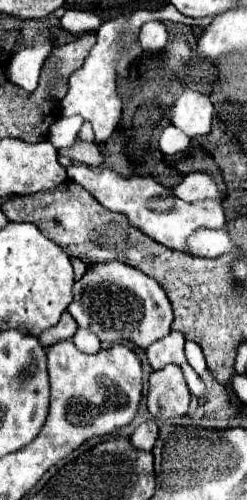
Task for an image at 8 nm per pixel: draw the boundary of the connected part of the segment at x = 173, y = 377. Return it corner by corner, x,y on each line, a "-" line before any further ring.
171,364
154,371
151,376
157,380
149,382
149,394
147,394
149,412
161,420
183,416
187,412
191,392
185,384
181,368

